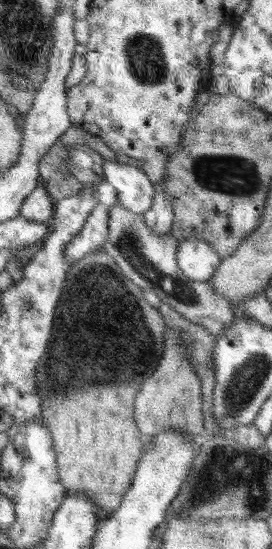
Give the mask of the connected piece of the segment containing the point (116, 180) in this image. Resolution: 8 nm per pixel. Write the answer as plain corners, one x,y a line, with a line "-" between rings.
103,159
100,170
104,181
116,190
117,205
136,214
144,214
151,209
157,185
144,170
109,159

